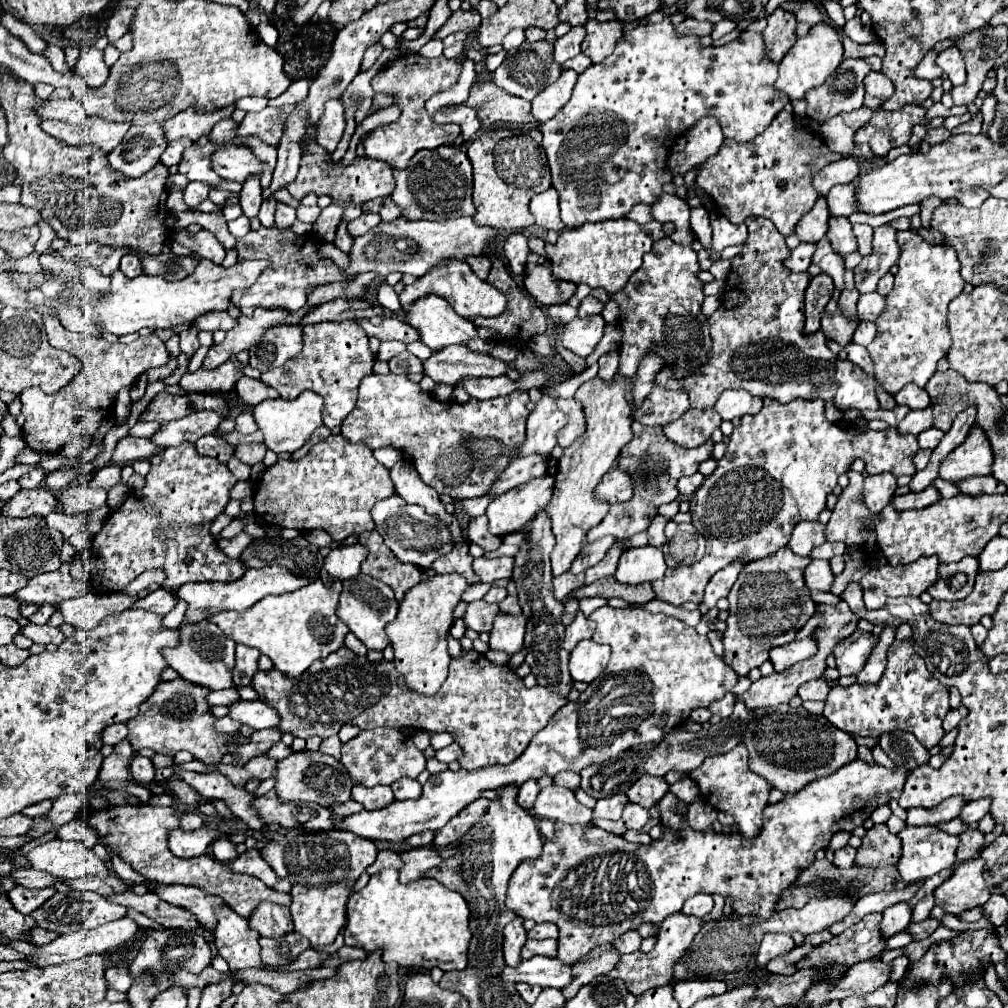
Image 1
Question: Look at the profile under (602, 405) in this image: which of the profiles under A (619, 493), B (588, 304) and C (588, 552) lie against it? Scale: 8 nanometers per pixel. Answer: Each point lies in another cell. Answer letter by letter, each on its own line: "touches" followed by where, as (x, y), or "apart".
A: touches (598, 484)
B: apart
C: touches (576, 556)

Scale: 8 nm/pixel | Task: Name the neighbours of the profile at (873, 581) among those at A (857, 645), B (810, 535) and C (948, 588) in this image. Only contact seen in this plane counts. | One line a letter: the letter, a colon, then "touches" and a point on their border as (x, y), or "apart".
A: apart
B: apart
C: touches (936, 576)

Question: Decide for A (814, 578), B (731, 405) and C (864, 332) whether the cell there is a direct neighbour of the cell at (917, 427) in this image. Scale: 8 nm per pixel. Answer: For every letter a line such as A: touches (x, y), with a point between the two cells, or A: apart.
A: apart
B: apart
C: apart

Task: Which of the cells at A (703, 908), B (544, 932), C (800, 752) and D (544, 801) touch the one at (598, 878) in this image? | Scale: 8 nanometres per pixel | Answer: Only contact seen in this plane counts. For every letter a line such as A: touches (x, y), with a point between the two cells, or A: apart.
A: touches (693, 895)
B: touches (552, 923)
C: touches (822, 777)
D: touches (571, 823)

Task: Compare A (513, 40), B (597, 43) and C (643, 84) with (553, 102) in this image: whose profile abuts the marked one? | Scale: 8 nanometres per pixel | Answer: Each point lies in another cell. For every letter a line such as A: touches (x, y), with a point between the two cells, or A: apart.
A: apart
B: apart
C: touches (563, 105)

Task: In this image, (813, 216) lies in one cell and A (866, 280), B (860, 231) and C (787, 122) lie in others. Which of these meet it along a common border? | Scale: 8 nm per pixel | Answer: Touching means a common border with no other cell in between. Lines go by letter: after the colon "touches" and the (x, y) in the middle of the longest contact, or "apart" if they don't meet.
A: apart
B: apart
C: touches (804, 214)

